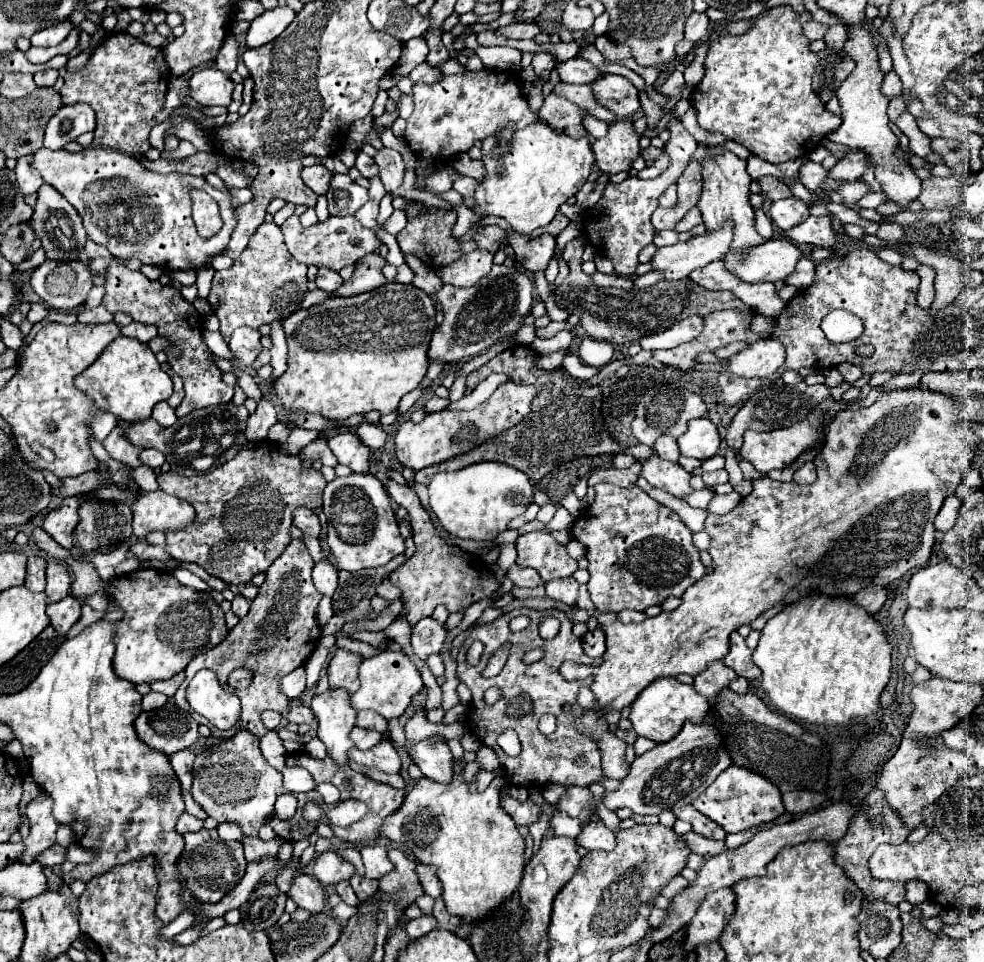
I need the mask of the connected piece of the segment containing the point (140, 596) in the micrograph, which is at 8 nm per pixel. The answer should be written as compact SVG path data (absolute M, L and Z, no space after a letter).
M136 569L128 575L114 577L108 583L108 595L122 605L124 617L118 623L116 631L116 653L114 653L114 671L118 677L138 685L138 683L150 683L154 679L168 679L174 677L180 671L186 669L186 665L202 651L212 649L220 641L224 641L228 629L224 623L224 613L220 611L218 603L202 591L196 591L192 587L186 587L178 583L172 575L166 571L156 569Z

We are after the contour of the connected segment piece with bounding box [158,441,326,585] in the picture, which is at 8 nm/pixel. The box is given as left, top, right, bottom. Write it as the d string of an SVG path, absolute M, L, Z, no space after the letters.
M274 441L248 443L244 449L238 451L234 459L198 477L186 477L176 471L158 473L158 483L162 491L188 501L196 509L196 519L188 529L166 533L166 551L176 561L196 563L212 577L218 577L224 583L232 585L246 585L256 573L266 573L266 569L290 543L292 511L300 505L306 505L310 509L318 507L322 503L322 491L326 487L326 479L320 471L310 467L302 469L302 461L296 455L282 453L280 445Z

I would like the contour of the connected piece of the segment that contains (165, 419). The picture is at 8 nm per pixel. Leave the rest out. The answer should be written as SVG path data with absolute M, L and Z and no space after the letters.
M162 401L162 403L158 403L156 407L154 407L154 411L152 411L152 419L156 419L162 427L170 427L170 425L174 425L176 423L176 415L174 415L174 409L166 403L166 401Z

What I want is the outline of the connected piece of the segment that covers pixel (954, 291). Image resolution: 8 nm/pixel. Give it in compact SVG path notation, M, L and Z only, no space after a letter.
M924 247L912 249L908 253L912 253L920 263L924 263L936 271L936 281L934 281L936 297L934 297L934 303L930 305L932 315L936 315L940 309L950 305L962 293L966 269L964 269L962 261L946 257L946 255L938 255Z

